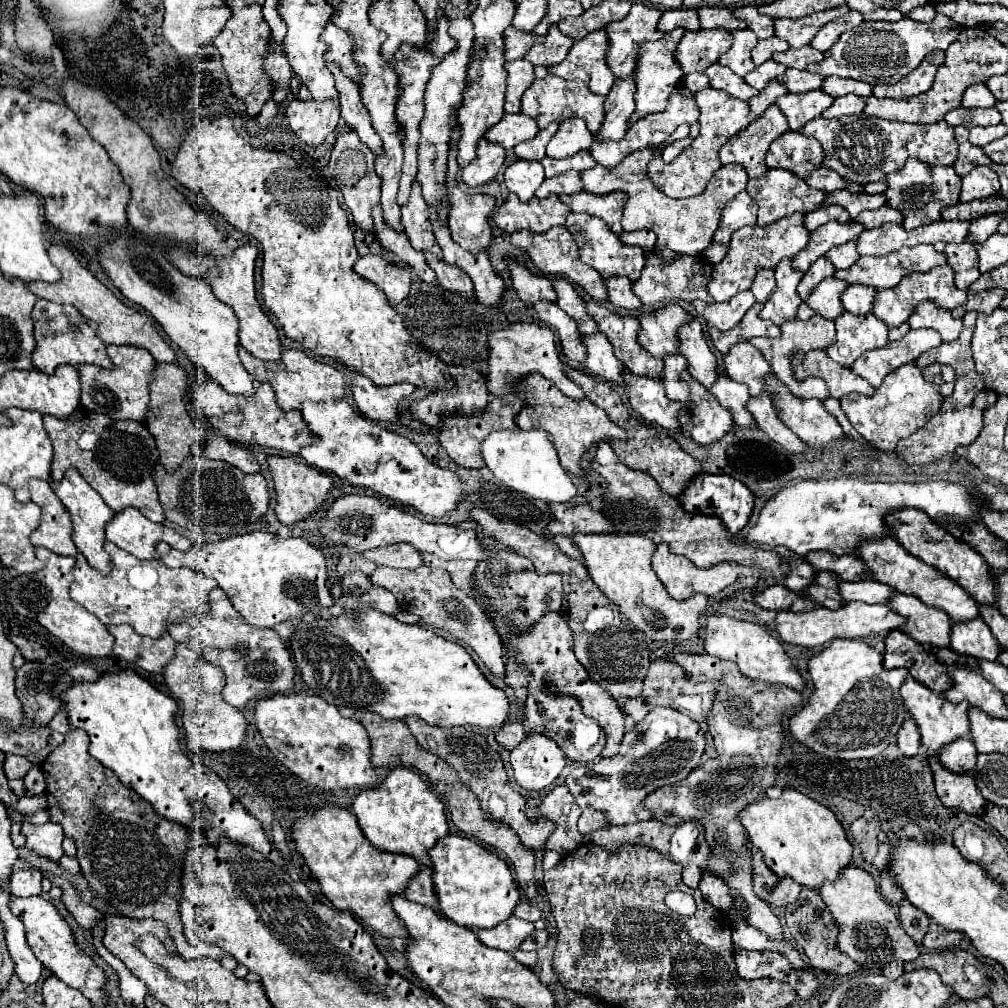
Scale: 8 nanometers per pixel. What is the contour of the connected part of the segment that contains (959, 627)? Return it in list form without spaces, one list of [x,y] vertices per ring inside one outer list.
[[[981,618],[953,624],[951,648],[959,654],[973,656],[979,660],[991,660],[991,662],[997,662],[1001,652],[999,642],[995,640],[995,636]]]

